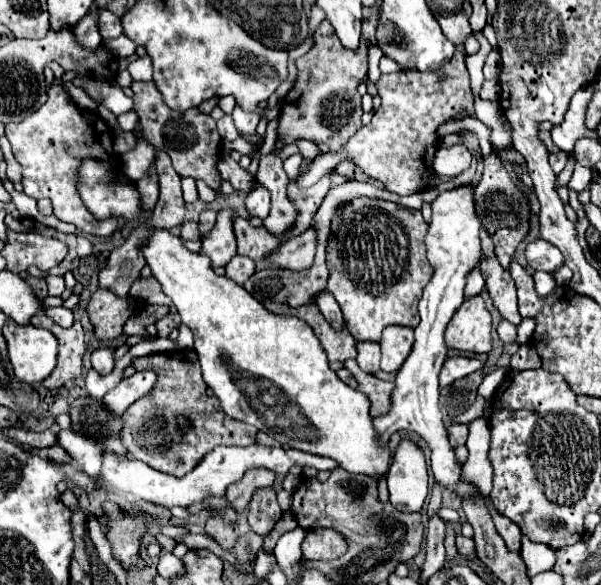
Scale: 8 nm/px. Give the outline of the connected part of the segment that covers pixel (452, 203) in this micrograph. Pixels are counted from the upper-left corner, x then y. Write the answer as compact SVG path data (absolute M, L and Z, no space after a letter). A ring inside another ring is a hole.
M465 183L461 187L439 193L439 197L431 203L431 207L433 207L433 221L425 235L425 245L427 245L427 259L433 267L433 277L425 285L423 297L419 301L421 323L415 327L413 349L405 359L405 363L401 365L401 369L397 371L395 387L391 391L391 407L385 415L377 417L373 425L381 447L387 445L389 437L395 431L407 429L419 433L431 447L431 469L435 479L441 485L449 487L457 497L469 497L479 495L479 491L473 483L459 483L461 467L455 461L455 451L449 445L447 431L443 427L439 411L439 371L447 357L447 345L443 337L447 323L465 301L463 289L467 283L467 275L481 261L481 239L479 239L481 223L475 213L475 183Z

